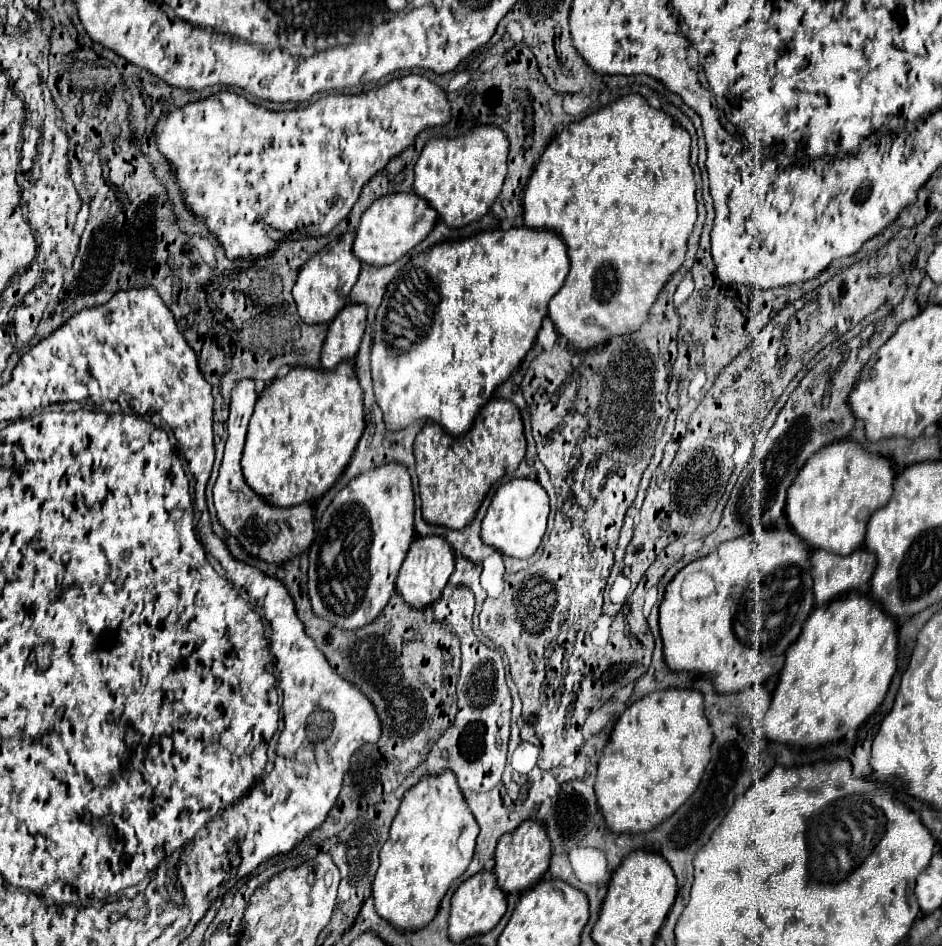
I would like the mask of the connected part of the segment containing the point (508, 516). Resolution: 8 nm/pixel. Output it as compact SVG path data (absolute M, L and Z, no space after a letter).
M515 478L501 484L487 508L487 514L481 522L481 540L505 556L511 558L529 558L541 544L541 538L547 528L549 516L549 496L531 478Z

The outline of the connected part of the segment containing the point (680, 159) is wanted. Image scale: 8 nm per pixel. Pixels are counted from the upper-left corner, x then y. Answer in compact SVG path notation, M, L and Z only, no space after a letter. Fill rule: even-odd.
M629 94L619 98L617 102L600 108L597 112L585 116L579 122L571 122L567 126L567 132L559 132L557 138L551 140L543 156L539 158L539 164L535 166L529 184L525 188L523 198L523 220L529 228L543 228L543 230L557 230L563 238L563 242L569 248L569 260L571 260L571 272L563 284L563 288L551 298L549 302L549 318L553 320L557 332L569 340L569 344L577 350L589 350L611 336L619 336L627 330L639 328L655 302L657 294L669 280L669 276L683 264L685 252L687 252L687 238L693 230L695 218L697 218L697 204L695 204L695 180L693 180L693 168L689 164L689 134L687 130L667 116L663 110L655 110L649 106L649 102L641 94Z

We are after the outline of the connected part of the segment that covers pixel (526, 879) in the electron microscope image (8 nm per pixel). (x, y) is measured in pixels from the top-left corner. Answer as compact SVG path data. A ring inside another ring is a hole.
M525 820L513 832L499 838L495 848L495 876L497 884L503 892L523 892L535 886L543 874L547 872L551 860L551 844L547 838L547 830L537 820Z

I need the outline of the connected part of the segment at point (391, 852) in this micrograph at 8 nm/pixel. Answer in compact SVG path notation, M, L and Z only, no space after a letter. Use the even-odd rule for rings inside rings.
M453 772L423 776L401 800L391 834L381 848L381 864L373 880L375 910L399 930L421 930L439 910L439 904L473 858L479 826L457 786Z

